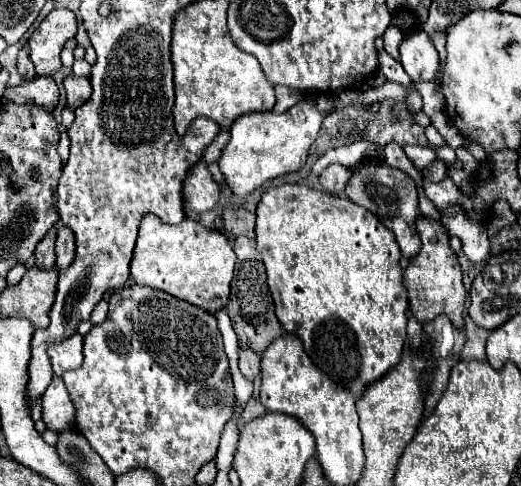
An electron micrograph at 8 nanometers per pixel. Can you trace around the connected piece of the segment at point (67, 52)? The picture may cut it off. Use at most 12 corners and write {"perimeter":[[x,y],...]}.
{"perimeter":[[69,39],[61,51],[61,63],[65,67],[73,65],[75,39]]}

